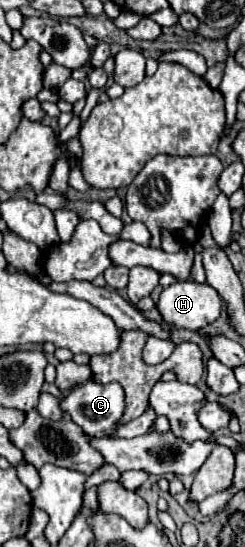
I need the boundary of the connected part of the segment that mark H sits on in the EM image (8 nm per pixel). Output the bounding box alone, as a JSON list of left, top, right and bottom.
[157,281,223,331]

